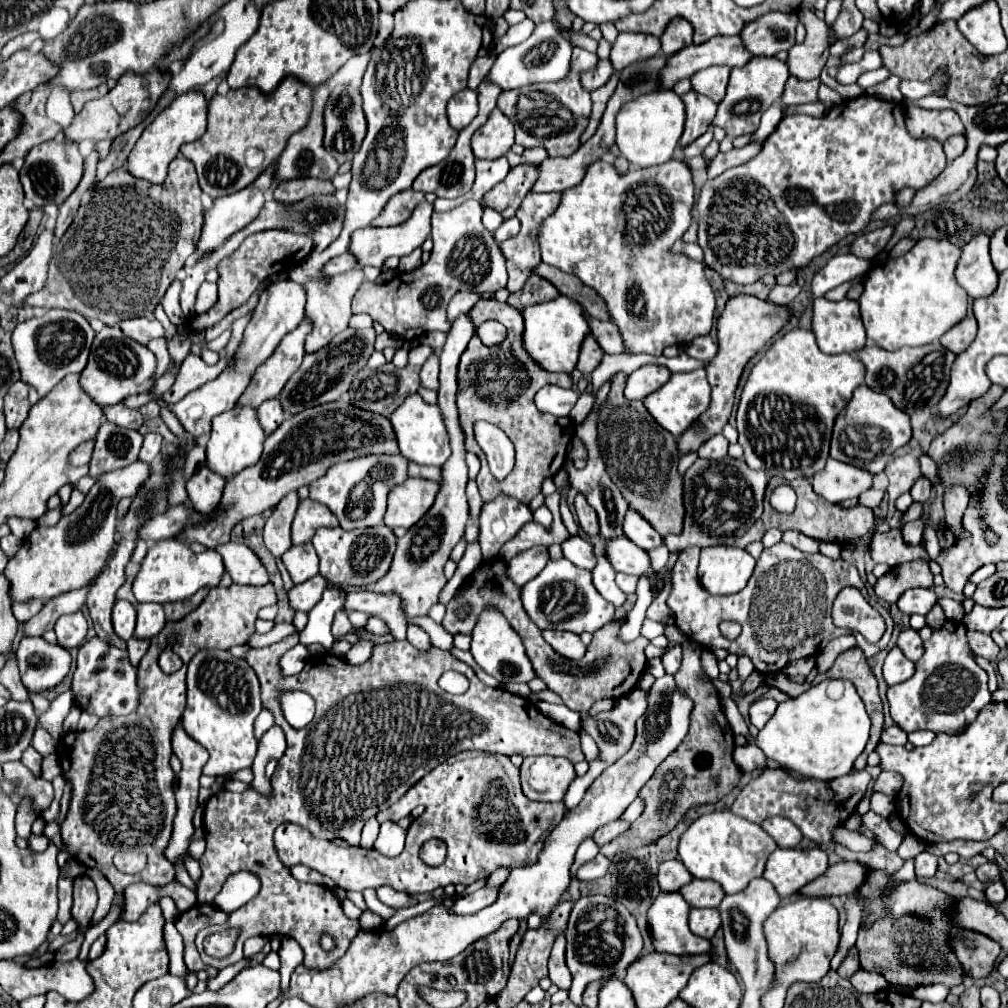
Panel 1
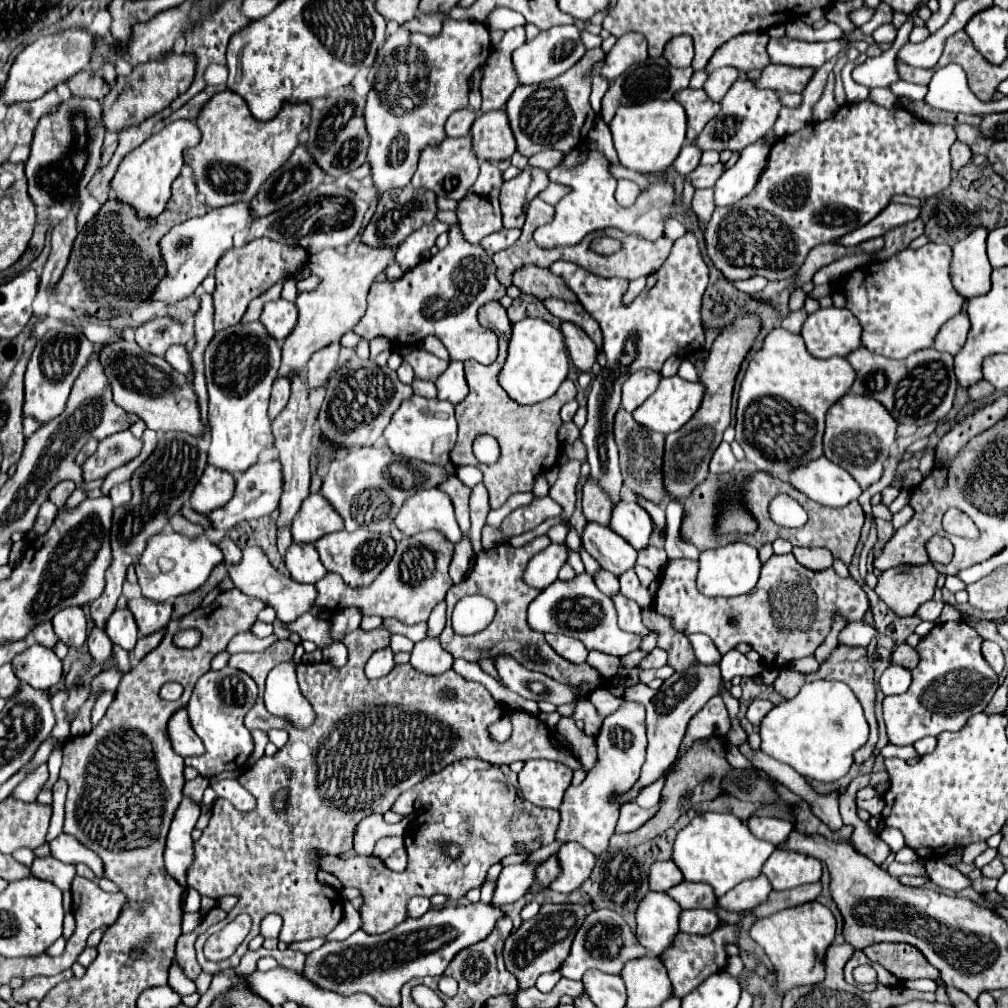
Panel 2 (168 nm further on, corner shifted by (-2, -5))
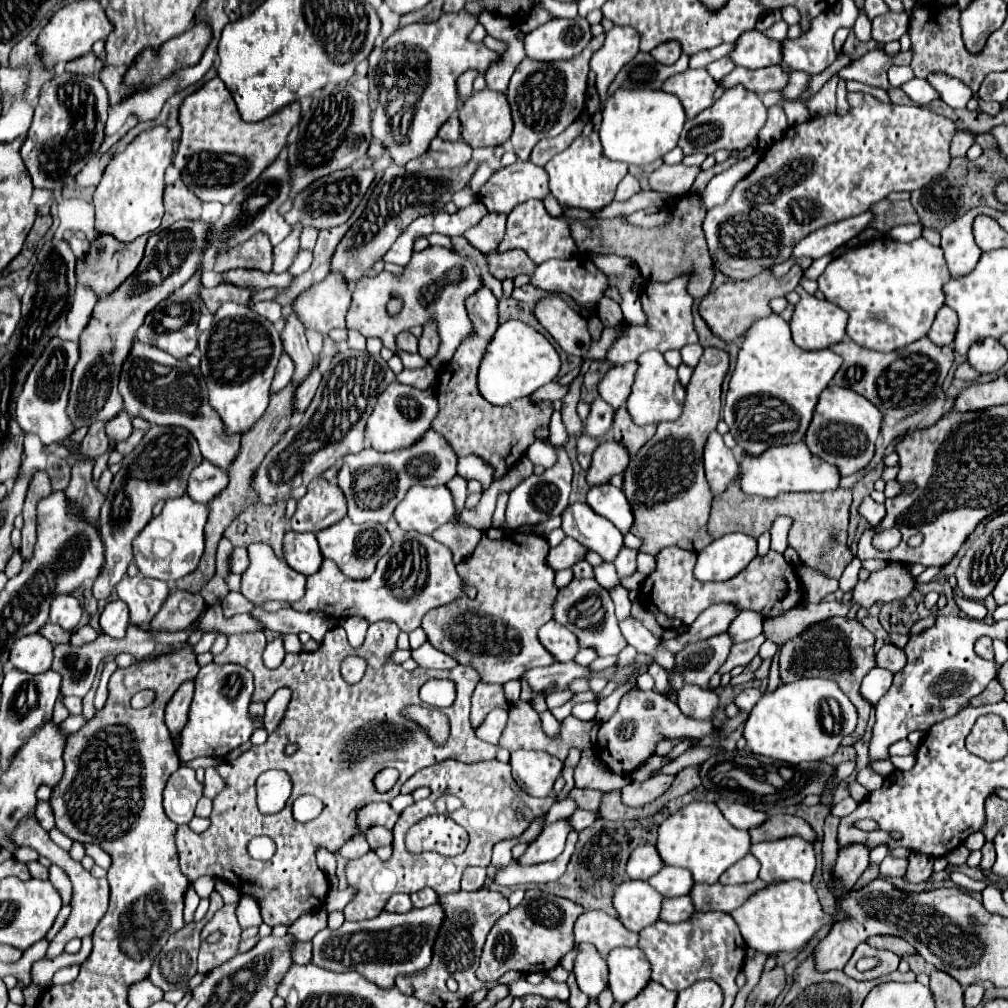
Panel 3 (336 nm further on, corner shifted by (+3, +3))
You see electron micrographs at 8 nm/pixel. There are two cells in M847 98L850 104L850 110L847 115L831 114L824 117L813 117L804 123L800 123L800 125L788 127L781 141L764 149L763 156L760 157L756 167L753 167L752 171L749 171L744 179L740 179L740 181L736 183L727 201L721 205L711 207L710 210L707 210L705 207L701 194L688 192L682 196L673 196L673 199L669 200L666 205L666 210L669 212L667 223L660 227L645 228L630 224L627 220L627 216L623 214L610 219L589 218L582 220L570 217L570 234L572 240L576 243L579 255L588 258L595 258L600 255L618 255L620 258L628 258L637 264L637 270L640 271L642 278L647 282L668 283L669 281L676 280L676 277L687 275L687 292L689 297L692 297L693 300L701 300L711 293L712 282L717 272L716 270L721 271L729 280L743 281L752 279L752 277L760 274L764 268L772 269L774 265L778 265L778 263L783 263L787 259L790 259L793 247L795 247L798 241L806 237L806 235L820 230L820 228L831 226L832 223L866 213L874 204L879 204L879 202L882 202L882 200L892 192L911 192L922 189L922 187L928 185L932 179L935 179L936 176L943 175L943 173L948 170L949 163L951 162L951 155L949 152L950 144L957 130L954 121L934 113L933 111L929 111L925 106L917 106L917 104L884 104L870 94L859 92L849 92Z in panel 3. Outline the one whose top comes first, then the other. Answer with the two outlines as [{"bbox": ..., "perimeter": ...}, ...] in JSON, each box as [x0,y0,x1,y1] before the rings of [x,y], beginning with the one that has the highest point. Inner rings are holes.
[{"bbox":[701,92,957,281],"perimeter":[[[849,92],[847,98],[850,104],[850,110],[847,115],[831,114],[824,117],[813,117],[804,123],[800,123],[800,125],[788,127],[781,141],[764,149],[763,156],[760,157],[756,167],[753,167],[752,171],[749,171],[744,179],[740,179],[736,183],[727,201],[707,210],[701,224],[705,243],[707,243],[707,249],[710,252],[710,257],[716,270],[721,271],[729,280],[743,281],[752,279],[752,277],[760,274],[764,268],[774,268],[774,265],[790,259],[793,247],[806,235],[820,230],[820,228],[831,226],[832,223],[866,213],[874,204],[879,204],[892,192],[911,192],[922,189],[932,179],[935,179],[936,176],[943,175],[948,170],[949,163],[951,162],[950,144],[957,130],[954,121],[933,111],[929,111],[925,106],[917,106],[917,104],[884,104],[870,94],[859,92]]]},{"bbox":[570,192,717,300],"perimeter":[[[690,192],[682,196],[673,196],[673,199],[670,199],[666,205],[666,210],[669,212],[667,223],[660,227],[649,228],[630,224],[627,216],[623,214],[610,219],[589,218],[582,220],[570,217],[570,234],[581,256],[595,258],[600,255],[618,255],[620,258],[628,258],[637,264],[637,270],[640,271],[642,278],[647,282],[668,283],[676,280],[676,277],[687,275],[687,292],[689,297],[692,297],[693,300],[704,299],[711,293],[712,282],[717,271],[707,249],[704,232],[701,230],[702,221],[707,213],[702,196],[699,193]]]}]

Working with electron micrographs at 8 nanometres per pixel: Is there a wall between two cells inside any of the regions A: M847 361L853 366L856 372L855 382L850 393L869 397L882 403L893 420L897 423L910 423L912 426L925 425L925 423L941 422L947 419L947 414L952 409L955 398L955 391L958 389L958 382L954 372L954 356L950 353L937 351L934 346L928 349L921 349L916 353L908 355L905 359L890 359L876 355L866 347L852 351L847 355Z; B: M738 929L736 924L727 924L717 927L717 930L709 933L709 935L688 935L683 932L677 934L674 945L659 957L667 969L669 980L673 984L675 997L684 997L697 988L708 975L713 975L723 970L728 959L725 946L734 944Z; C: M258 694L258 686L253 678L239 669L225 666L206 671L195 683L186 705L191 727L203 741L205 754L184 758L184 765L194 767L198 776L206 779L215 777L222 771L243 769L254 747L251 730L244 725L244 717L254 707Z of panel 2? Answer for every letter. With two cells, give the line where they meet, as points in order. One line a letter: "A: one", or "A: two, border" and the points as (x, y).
A: one
B: one
C: one

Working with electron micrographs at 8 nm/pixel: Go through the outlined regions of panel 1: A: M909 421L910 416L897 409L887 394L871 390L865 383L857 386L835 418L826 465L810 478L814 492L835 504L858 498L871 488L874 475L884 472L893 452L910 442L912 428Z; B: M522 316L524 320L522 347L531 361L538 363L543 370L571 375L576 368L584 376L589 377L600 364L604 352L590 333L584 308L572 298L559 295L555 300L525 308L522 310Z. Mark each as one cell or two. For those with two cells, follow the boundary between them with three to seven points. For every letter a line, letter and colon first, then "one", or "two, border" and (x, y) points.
A: two, border (829, 457), (855, 465), (860, 469), (866, 469), (873, 475)
B: two, border (590, 333), (581, 342), (578, 349), (576, 367)

